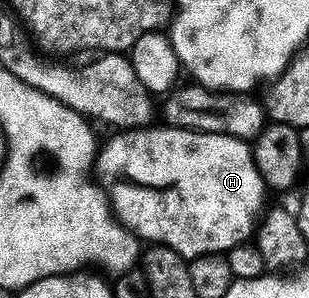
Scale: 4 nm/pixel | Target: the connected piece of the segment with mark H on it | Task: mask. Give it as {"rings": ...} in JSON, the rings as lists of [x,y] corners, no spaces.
{"rings":[[[161,126],[119,130],[111,134],[114,136],[103,147],[101,144],[97,148],[92,171],[98,174],[97,182],[103,188],[110,187],[108,204],[114,219],[134,232],[139,240],[170,247],[187,261],[197,255],[225,253],[247,242],[255,230],[264,192],[251,144],[231,135],[213,135],[211,131]]]}

